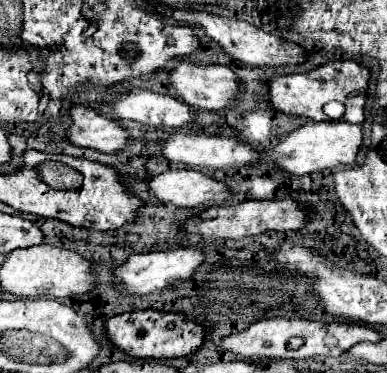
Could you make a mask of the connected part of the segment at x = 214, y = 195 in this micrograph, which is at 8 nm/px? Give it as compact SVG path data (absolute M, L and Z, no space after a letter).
M168 170L150 182L150 190L162 202L172 202L180 208L196 208L206 202L220 204L230 198L230 188L196 170Z

